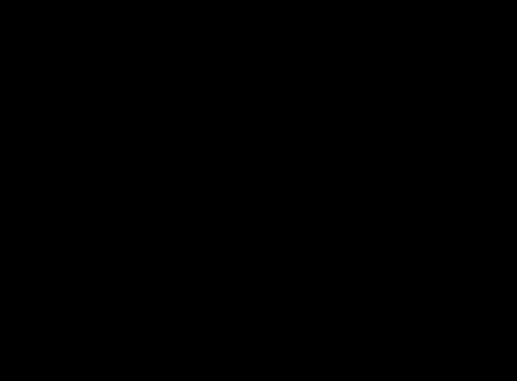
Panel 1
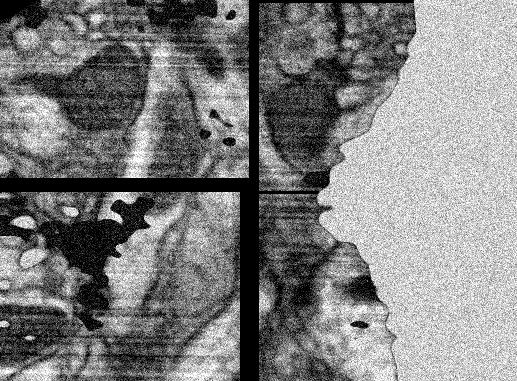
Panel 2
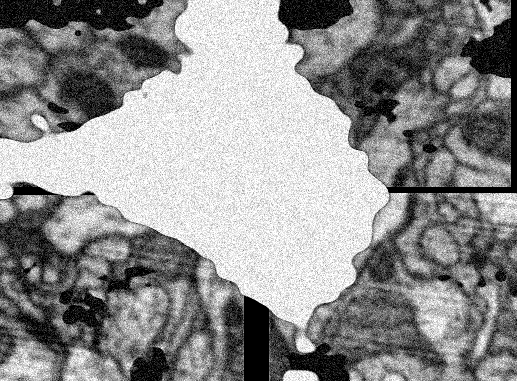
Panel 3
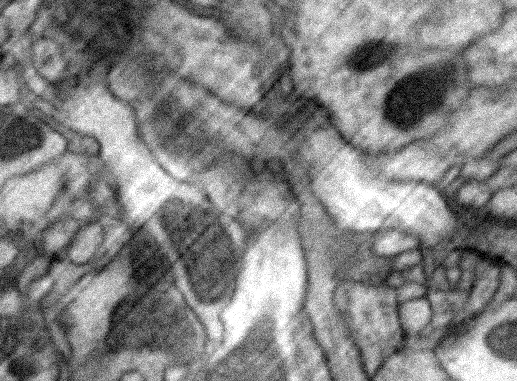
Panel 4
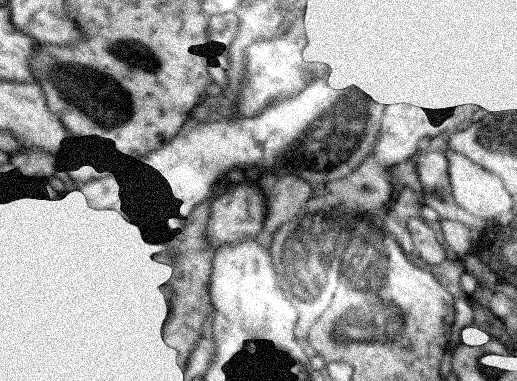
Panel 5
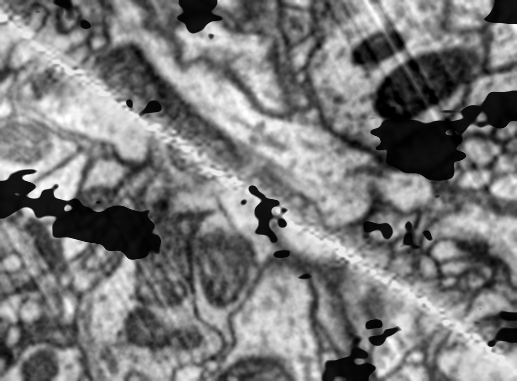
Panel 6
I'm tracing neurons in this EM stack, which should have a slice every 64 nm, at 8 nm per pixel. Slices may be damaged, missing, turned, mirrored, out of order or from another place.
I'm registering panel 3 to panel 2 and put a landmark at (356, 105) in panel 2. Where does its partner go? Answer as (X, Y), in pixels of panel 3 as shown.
(114, 239)

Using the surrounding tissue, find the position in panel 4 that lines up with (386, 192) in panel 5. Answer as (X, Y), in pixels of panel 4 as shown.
(130, 192)

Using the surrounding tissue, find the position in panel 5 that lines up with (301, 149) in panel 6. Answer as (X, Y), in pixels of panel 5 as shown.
(205, 156)

